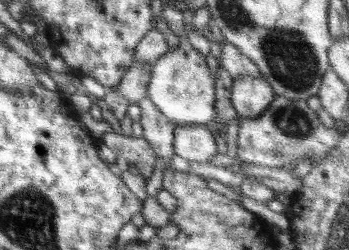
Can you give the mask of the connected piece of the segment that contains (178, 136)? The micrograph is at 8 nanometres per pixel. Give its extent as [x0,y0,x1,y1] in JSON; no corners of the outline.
[173,124,217,162]

